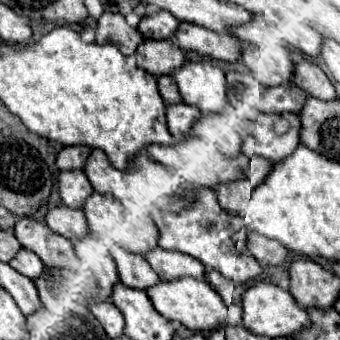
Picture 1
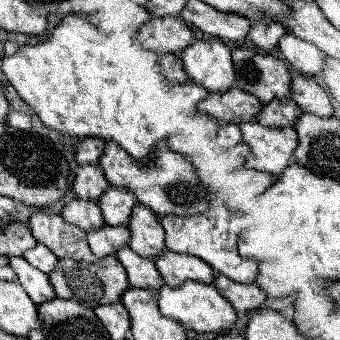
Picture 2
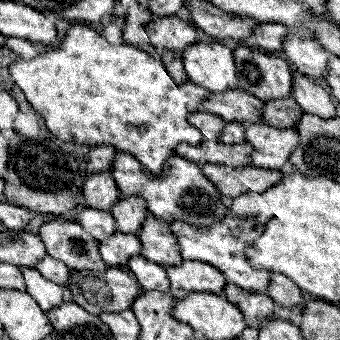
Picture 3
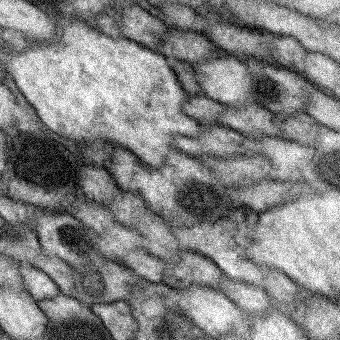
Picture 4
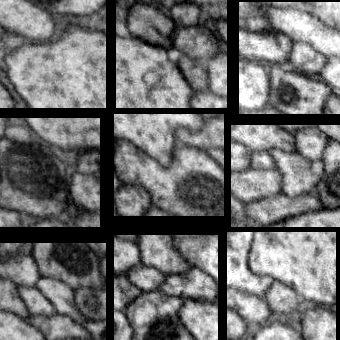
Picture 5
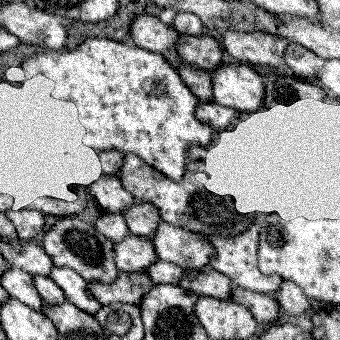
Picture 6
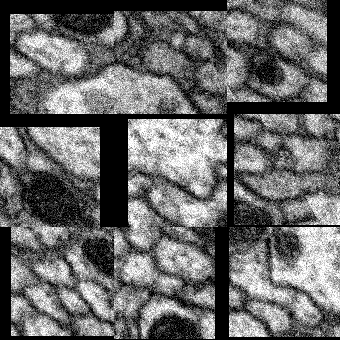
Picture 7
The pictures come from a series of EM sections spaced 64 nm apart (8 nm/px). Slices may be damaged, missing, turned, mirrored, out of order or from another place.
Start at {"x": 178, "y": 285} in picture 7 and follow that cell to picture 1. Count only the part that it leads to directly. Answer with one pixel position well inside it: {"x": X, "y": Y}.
{"x": 133, "y": 270}

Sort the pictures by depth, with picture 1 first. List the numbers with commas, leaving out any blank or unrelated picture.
1, 2, 3, 4, 5, 6, 7

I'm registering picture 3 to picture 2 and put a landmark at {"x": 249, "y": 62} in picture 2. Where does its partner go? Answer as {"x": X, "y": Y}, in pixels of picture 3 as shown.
{"x": 244, "y": 59}

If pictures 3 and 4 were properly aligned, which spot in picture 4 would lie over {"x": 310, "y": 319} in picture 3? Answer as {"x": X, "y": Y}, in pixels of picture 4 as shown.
{"x": 301, "y": 309}

